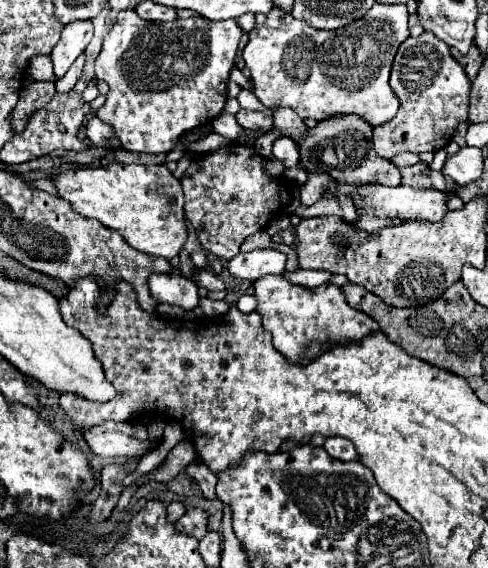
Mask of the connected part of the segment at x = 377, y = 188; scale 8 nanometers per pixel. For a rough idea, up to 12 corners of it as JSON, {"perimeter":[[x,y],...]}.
{"perimeter":[[410,186],[358,190],[364,214],[440,222],[446,196]]}

